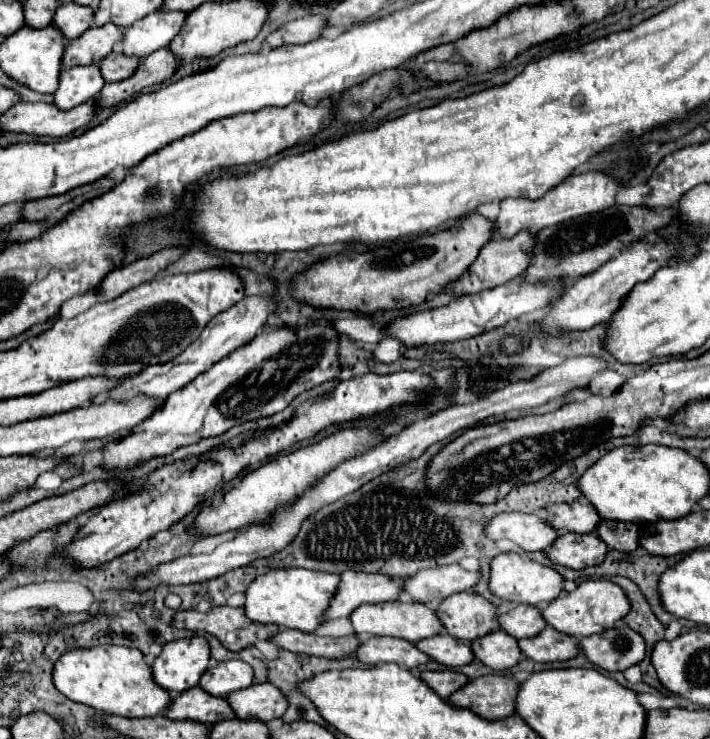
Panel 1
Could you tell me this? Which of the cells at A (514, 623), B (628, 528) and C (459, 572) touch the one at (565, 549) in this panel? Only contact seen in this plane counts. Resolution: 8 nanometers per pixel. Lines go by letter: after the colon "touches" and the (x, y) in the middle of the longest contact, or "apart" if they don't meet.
A: apart
B: touches (602, 540)
C: apart

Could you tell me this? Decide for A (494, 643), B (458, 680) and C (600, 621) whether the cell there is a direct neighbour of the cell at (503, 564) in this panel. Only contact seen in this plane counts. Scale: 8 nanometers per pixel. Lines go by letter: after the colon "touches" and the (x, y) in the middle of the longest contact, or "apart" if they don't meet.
A: apart
B: apart
C: touches (554, 599)

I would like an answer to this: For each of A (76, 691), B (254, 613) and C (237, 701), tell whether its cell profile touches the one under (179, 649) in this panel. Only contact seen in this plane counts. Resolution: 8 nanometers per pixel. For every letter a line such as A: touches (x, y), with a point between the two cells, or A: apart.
A: touches (158, 683)
B: apart
C: apart

